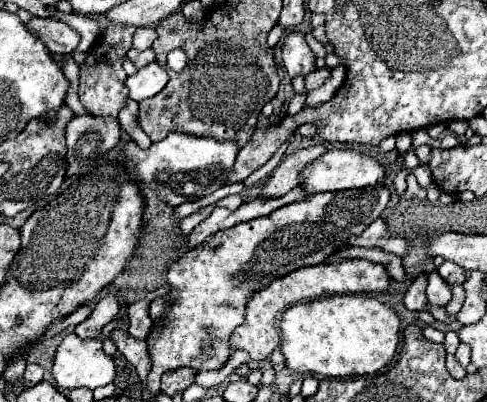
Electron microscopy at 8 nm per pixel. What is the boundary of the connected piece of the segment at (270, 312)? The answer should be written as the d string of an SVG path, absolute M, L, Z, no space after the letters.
M343 259L337 263L321 263L315 267L305 267L287 273L285 277L279 277L277 281L271 281L267 287L257 291L249 301L245 309L245 321L233 331L233 337L229 339L229 349L235 353L237 349L247 351L253 361L267 359L273 349L279 345L279 333L277 333L277 317L291 305L299 301L313 301L329 295L341 295L341 293L373 293L373 291L387 291L389 287L389 275L383 265L365 261L365 259Z

